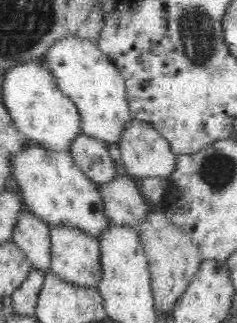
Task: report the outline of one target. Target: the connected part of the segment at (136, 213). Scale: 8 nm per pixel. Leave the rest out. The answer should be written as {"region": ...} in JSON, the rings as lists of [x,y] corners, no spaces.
{"region":[[[130,176],[114,177],[109,183],[98,185],[104,205],[104,215],[112,225],[135,227],[150,214],[150,201],[138,191],[136,182]]]}

